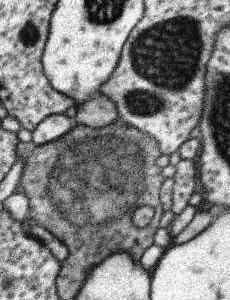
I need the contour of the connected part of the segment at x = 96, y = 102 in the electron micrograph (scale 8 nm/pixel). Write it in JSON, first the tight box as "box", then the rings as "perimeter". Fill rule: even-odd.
{"box":[74,94,118,127],"perimeter":[[[101,94],[77,105],[77,114],[74,117],[77,125],[88,127],[105,127],[118,119],[115,103],[109,97]]]}

